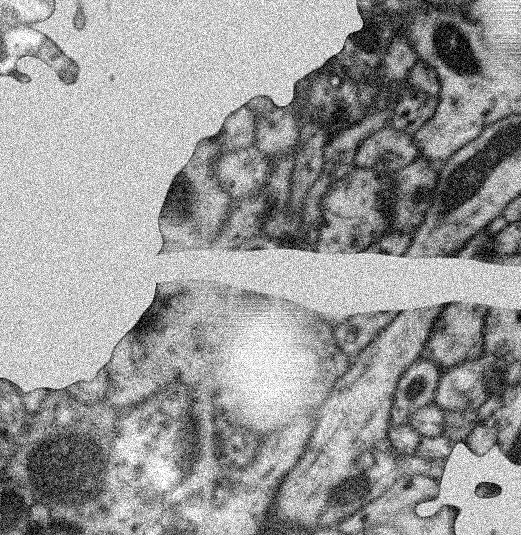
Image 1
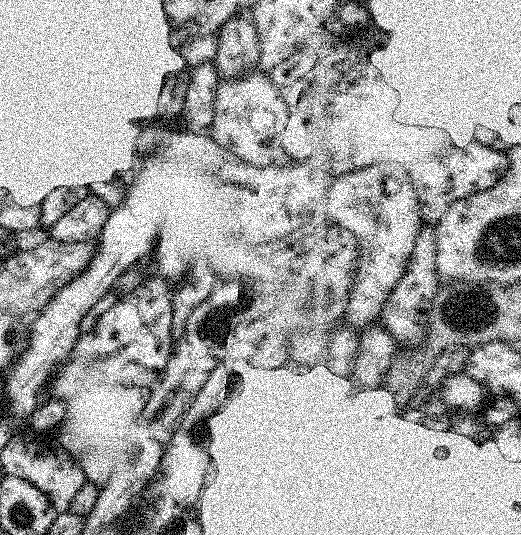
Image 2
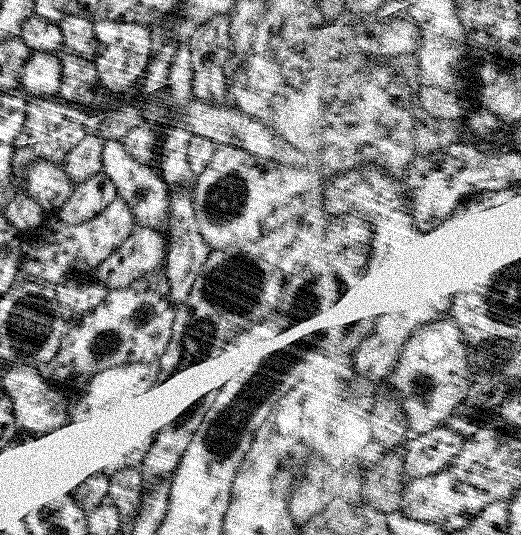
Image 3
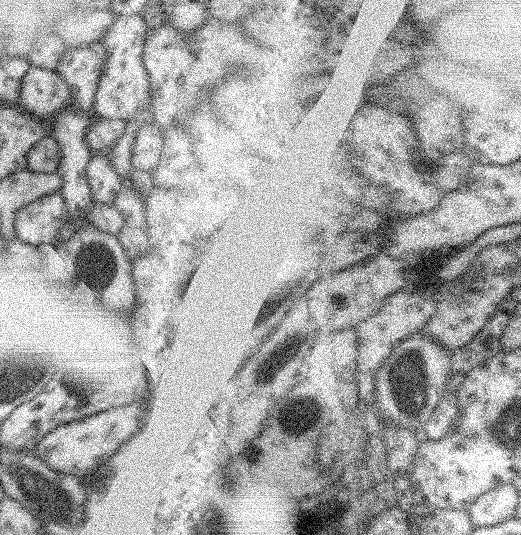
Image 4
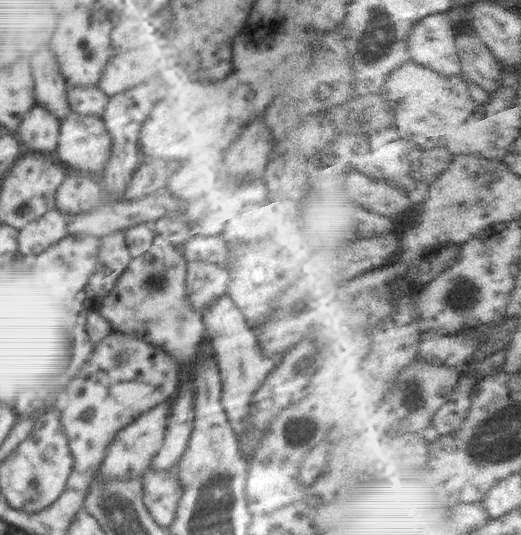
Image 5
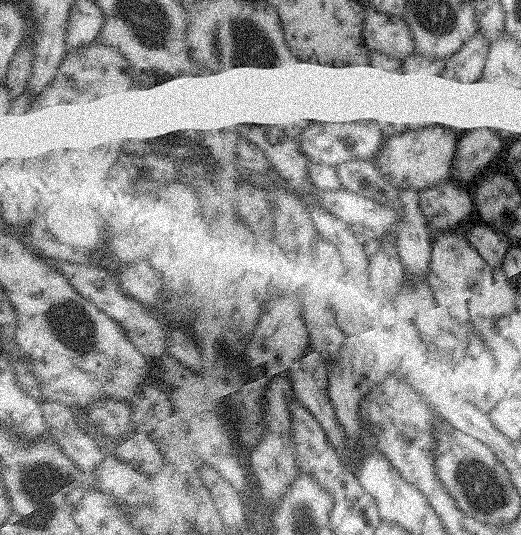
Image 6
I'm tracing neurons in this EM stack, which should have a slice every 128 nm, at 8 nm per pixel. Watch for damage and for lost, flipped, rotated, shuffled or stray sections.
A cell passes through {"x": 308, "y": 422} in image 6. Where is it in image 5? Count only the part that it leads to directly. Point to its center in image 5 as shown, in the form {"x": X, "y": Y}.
{"x": 161, "y": 494}

